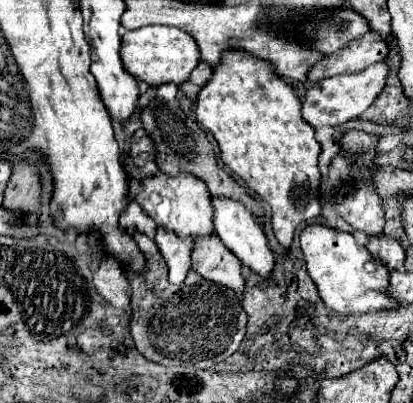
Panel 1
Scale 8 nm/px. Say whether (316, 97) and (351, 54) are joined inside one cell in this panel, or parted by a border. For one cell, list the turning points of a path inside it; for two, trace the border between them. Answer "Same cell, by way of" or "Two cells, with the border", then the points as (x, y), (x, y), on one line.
Two cells, with the border (307, 84), (319, 82), (323, 78), (343, 74), (343, 72), (358, 72), (368, 68), (371, 64), (384, 61)

